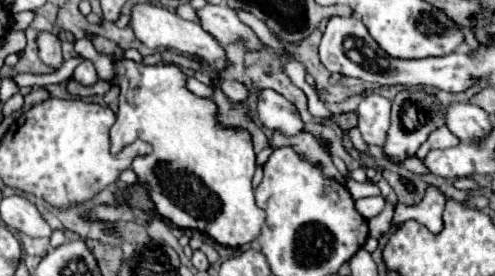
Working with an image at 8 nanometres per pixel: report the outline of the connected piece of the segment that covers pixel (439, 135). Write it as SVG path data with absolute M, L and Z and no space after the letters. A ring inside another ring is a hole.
M444 126L444 128L436 128L430 136L428 136L428 140L420 146L420 150L418 150L418 154L416 156L426 156L432 148L450 148L450 146L456 146L460 140L456 138L456 136L452 136L452 132L448 132L448 128Z

